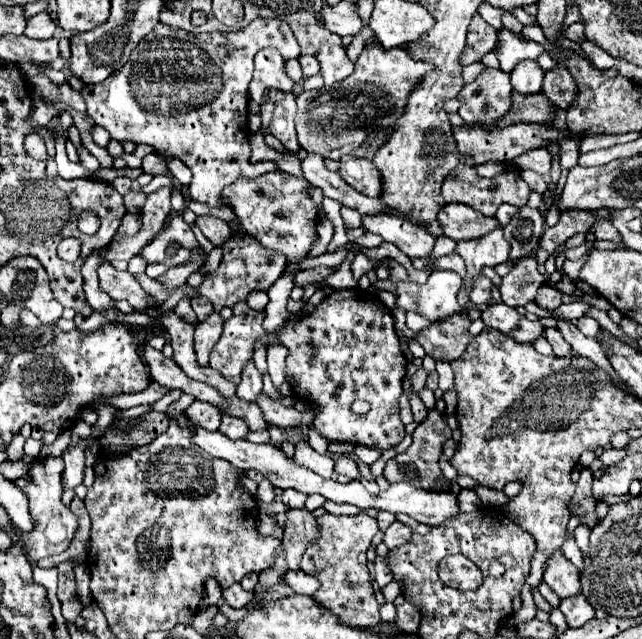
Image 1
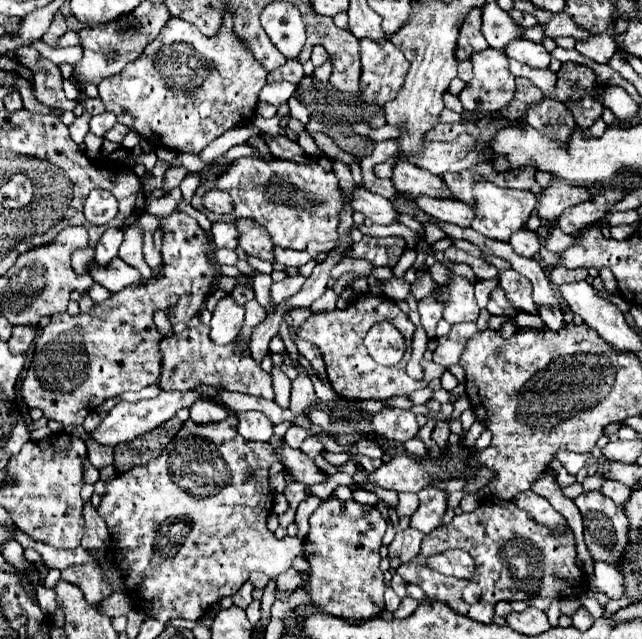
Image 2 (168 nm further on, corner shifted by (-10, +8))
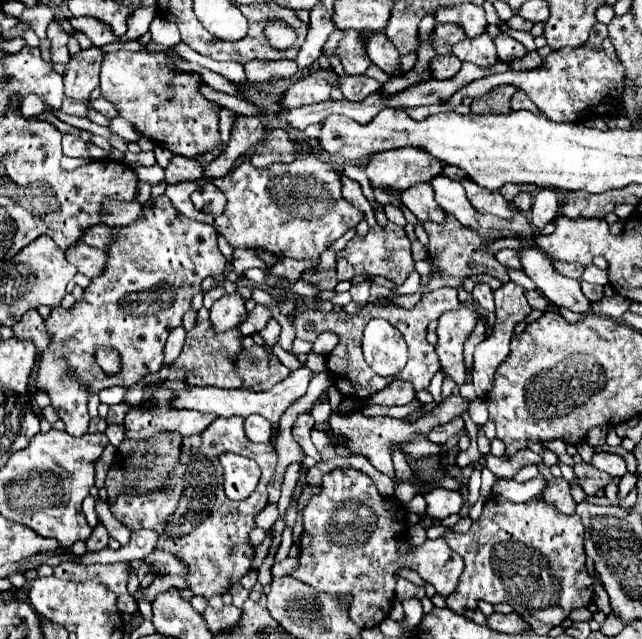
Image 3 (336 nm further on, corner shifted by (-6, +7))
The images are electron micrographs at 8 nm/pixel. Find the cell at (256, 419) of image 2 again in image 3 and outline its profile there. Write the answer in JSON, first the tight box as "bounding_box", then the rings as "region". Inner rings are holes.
{"bounding_box":[244,415,272,443],"region":[[[256,415],[246,417],[244,431],[246,431],[246,437],[254,443],[270,443],[272,425],[268,425],[268,421],[264,421],[264,417],[256,417]]]}

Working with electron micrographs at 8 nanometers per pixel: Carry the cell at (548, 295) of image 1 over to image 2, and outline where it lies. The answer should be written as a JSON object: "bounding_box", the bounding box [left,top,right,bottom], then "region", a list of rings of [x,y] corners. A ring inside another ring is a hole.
{"bounding_box":[550,266,588,286],"region":[[[556,266],[556,268],[552,268],[552,272],[550,272],[550,282],[552,282],[554,286],[568,284],[568,282],[578,282],[578,280],[586,280],[586,278],[588,278],[588,270],[586,270],[586,268],[568,270],[568,268]]]}

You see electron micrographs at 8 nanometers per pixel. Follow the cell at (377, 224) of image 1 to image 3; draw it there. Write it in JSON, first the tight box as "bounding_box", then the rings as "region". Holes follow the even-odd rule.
{"bounding_box":[166,157,364,259],"region":[[[304,157],[292,163],[282,163],[282,175],[270,175],[244,159],[230,173],[218,179],[210,179],[228,199],[228,207],[222,215],[198,213],[190,195],[198,183],[176,183],[166,187],[166,195],[172,205],[186,217],[212,225],[234,247],[266,249],[276,257],[312,259],[318,257],[330,243],[342,237],[350,227],[364,221],[364,213],[352,207],[342,197],[342,183],[336,171],[318,157]]]}

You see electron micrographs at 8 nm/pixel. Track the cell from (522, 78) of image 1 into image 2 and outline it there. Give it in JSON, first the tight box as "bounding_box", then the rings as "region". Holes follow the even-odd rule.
{"bounding_box":[504,38,550,68],"region":[[[516,38],[506,46],[504,52],[508,58],[530,64],[532,68],[548,68],[548,64],[550,64],[550,54],[544,50],[544,46],[530,42],[530,40]]]}

